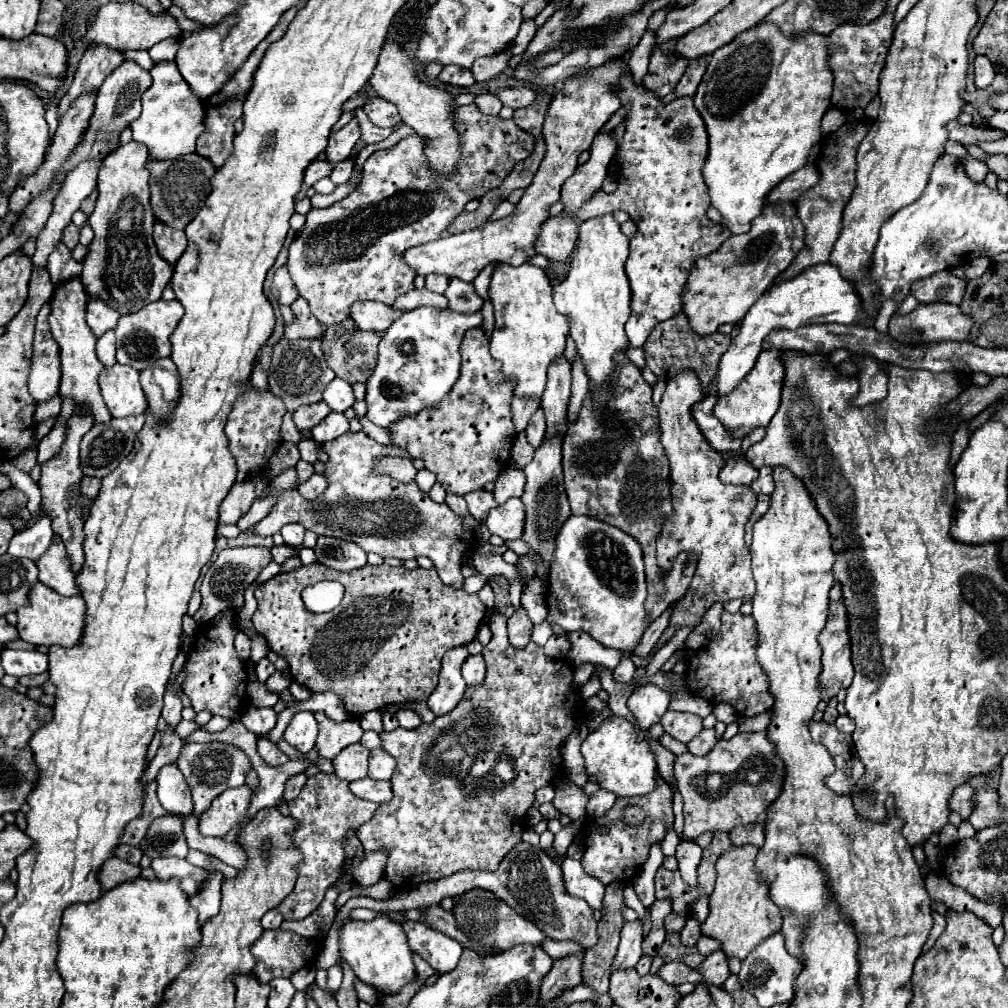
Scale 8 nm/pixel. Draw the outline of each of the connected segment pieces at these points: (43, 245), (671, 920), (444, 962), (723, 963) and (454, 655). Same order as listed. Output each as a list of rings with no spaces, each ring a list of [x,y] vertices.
[[[100,160],[82,162],[72,172],[68,172],[62,184],[62,190],[54,198],[54,210],[46,222],[46,228],[40,232],[36,240],[36,254],[32,256],[34,264],[38,266],[46,264],[48,254],[60,242],[62,232],[68,226],[72,214],[80,208],[80,202],[86,196],[90,196],[90,192],[96,188],[96,176],[98,176],[100,166],[102,166]]]
[[[672,912],[668,918],[666,918],[666,930],[672,930],[672,932],[680,932],[686,924],[688,916],[680,916],[676,912]]]
[[[406,920],[404,932],[408,936],[410,948],[418,952],[434,970],[436,974],[446,974],[456,968],[464,946],[446,934],[428,928],[424,922],[412,922]]]
[[[714,952],[710,954],[702,966],[698,968],[698,972],[706,978],[706,982],[714,984],[714,986],[722,986],[726,982],[726,978],[730,976],[730,970],[728,970],[728,958],[724,956],[724,952]]]
[[[466,646],[450,649],[443,656],[438,686],[428,698],[428,706],[436,716],[450,712],[464,696],[466,682],[461,675],[461,666],[468,656]]]

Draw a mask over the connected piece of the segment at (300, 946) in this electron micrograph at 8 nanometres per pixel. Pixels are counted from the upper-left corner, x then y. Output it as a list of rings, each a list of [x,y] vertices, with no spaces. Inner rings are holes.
[[[280,928],[264,930],[264,934],[250,948],[256,960],[252,974],[264,984],[278,976],[288,978],[312,960],[318,946],[317,939],[308,940],[292,931]]]

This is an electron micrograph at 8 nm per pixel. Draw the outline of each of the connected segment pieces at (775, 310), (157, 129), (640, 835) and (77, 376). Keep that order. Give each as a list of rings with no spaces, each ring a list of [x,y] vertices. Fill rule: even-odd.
[[[830,262],[808,266],[804,272],[800,272],[800,276],[794,276],[792,280],[782,280],[770,286],[770,290],[766,290],[748,310],[748,314],[740,322],[738,334],[734,336],[730,348],[720,358],[718,394],[720,396],[728,394],[754,368],[754,362],[758,354],[762,352],[762,340],[772,330],[780,330],[780,328],[794,330],[794,328],[808,326],[808,324],[830,324],[830,322],[852,324],[852,326],[860,322],[864,326],[872,326],[872,318],[866,316],[862,300],[856,294],[854,284],[844,280],[838,268],[832,266]]]
[[[158,62],[150,70],[154,82],[142,96],[142,114],[132,122],[134,140],[148,146],[154,160],[176,160],[194,152],[196,138],[204,132],[204,104],[190,92],[190,86],[180,76],[174,62]]]
[[[656,776],[656,788],[648,796],[636,796],[632,800],[620,800],[616,798],[616,804],[606,812],[602,818],[586,818],[582,824],[582,834],[584,834],[584,858],[582,866],[584,872],[598,878],[604,886],[618,882],[618,884],[630,884],[636,874],[640,872],[642,864],[648,858],[648,850],[652,844],[660,844],[664,836],[674,824],[674,814],[672,814],[672,790],[670,786]],[[628,804],[640,804],[646,812],[644,824],[638,828],[626,826],[622,822],[622,812]]]
[[[80,278],[66,280],[56,286],[56,292],[50,302],[50,328],[60,344],[60,360],[62,360],[62,380],[60,380],[60,396],[72,396],[76,404],[84,404],[92,408],[96,424],[102,424],[106,420],[112,420],[98,388],[98,376],[104,370],[104,364],[96,358],[96,336],[86,324],[86,304],[88,304],[88,294],[80,282]]]

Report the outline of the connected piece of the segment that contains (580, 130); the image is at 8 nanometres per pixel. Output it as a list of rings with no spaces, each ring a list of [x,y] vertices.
[[[616,58],[598,68],[592,68],[588,76],[568,78],[564,82],[564,88],[554,94],[542,128],[546,154],[540,162],[540,168],[532,184],[526,188],[522,200],[516,204],[510,216],[496,222],[486,222],[480,228],[460,232],[450,238],[440,238],[422,246],[414,246],[408,252],[404,252],[406,264],[422,276],[444,274],[450,278],[460,278],[464,282],[472,282],[480,274],[480,270],[490,262],[502,262],[510,266],[520,266],[528,262],[536,254],[536,232],[540,232],[540,224],[544,224],[544,220],[550,218],[550,206],[560,200],[560,188],[576,170],[580,152],[590,150],[598,130],[620,108],[620,100],[610,90],[610,86],[620,80],[624,64],[624,58]]]

